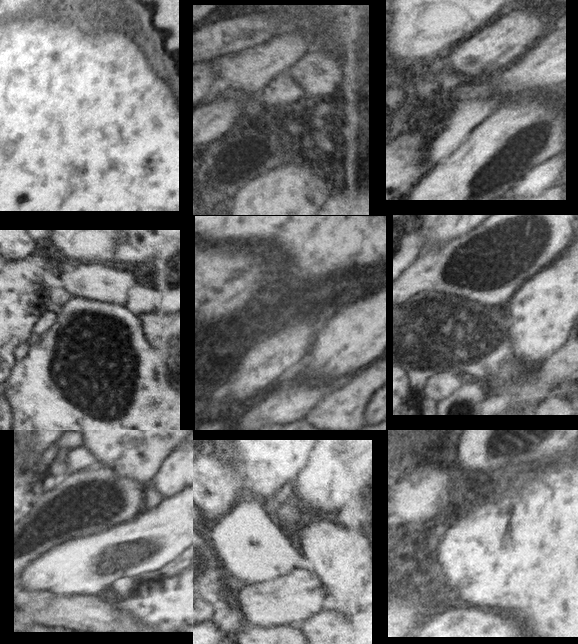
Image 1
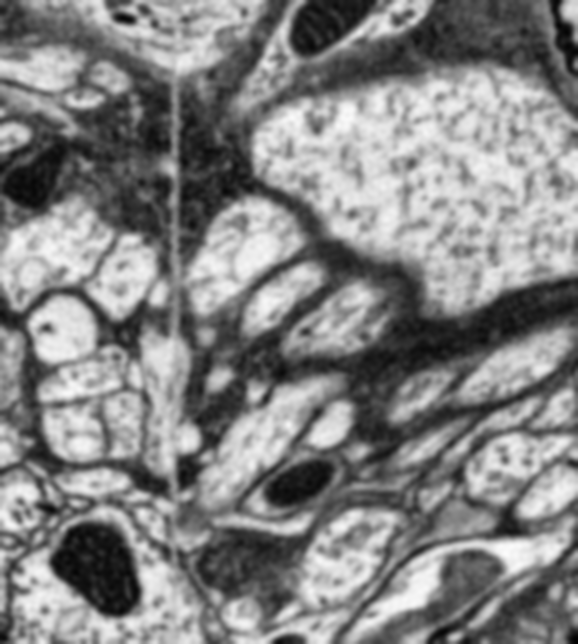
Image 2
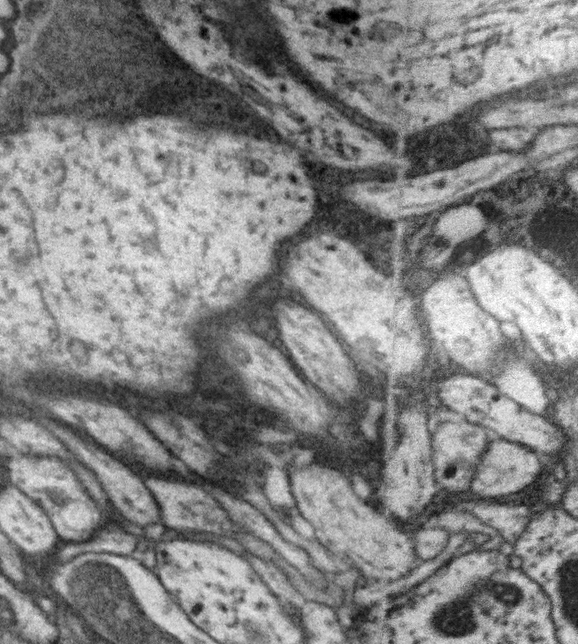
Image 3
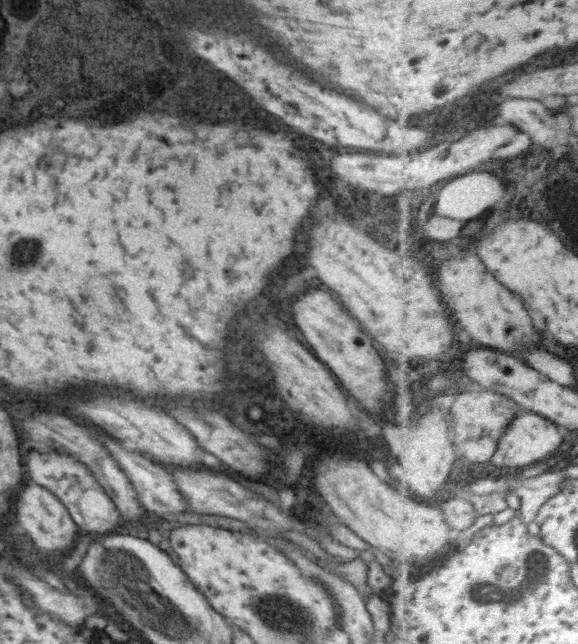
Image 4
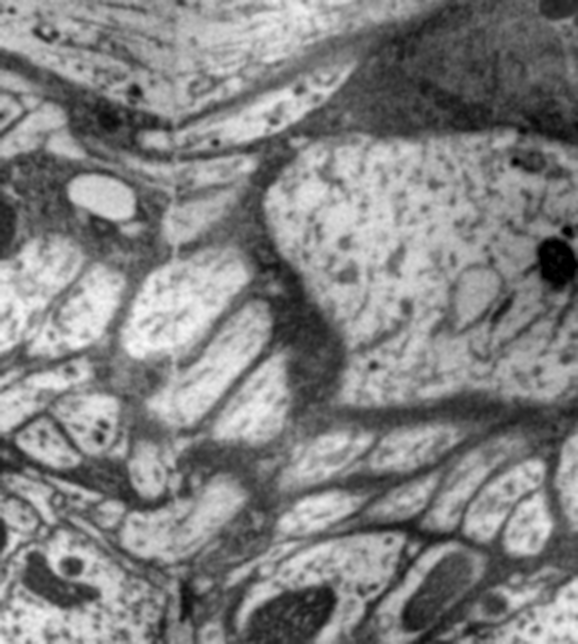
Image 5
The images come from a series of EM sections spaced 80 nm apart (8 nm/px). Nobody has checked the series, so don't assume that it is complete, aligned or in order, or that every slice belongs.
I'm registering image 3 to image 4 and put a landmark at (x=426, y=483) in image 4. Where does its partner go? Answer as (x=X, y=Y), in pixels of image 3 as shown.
(x=409, y=511)

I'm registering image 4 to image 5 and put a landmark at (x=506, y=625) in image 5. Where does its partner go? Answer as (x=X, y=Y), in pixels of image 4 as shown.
(x=71, y=625)

